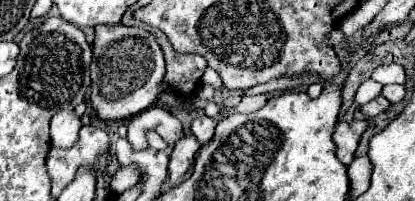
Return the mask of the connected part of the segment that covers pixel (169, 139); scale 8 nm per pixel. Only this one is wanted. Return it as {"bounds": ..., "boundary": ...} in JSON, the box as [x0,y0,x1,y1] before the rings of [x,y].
{"bounds":[128,107,184,151],"boundary":[[[150,107],[142,111],[140,115],[132,117],[128,123],[128,143],[132,145],[132,149],[140,151],[148,147],[146,137],[144,137],[146,129],[156,129],[170,147],[174,147],[174,143],[184,137],[182,123],[174,115],[170,115],[166,109]]]}

